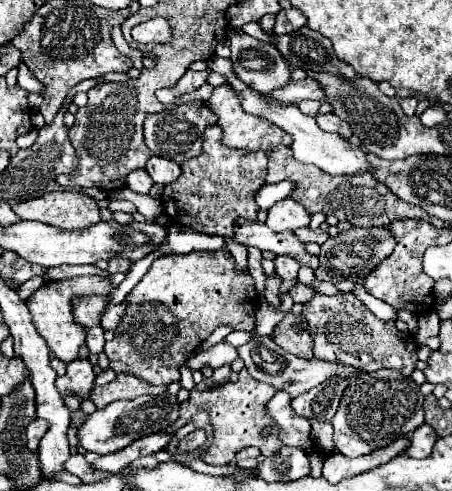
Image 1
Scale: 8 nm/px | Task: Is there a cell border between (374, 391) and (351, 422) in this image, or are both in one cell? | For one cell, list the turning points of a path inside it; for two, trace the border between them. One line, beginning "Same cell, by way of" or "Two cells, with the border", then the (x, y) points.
Same cell, by way of (363, 405)

